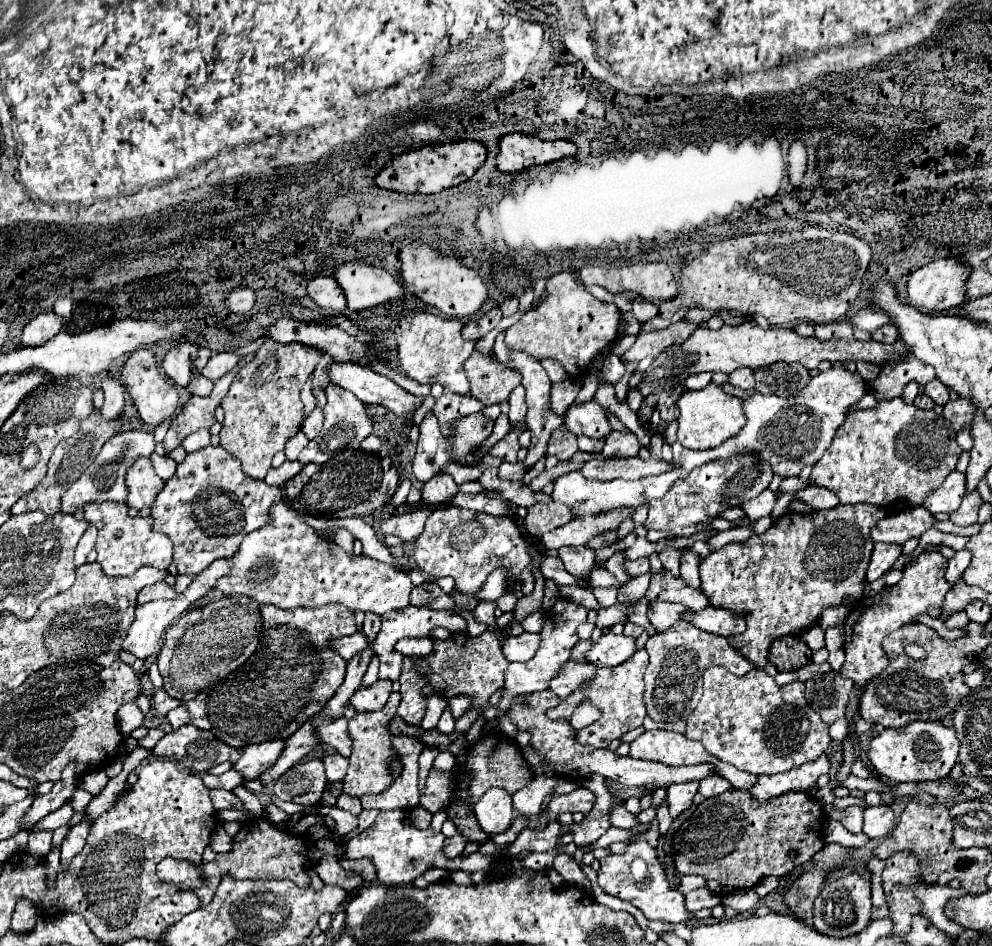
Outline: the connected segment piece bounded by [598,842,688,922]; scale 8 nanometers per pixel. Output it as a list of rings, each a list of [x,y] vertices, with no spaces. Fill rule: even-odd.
[[[632,842],[624,854],[606,856],[600,862],[598,884],[606,894],[638,906],[648,920],[664,920],[664,922],[688,920],[688,910],[684,908],[684,896],[670,888],[656,850],[646,842]]]

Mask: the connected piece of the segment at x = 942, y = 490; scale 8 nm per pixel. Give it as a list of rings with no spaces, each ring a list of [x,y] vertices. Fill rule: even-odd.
[[[954,470],[946,476],[942,486],[924,500],[922,506],[926,506],[932,514],[940,514],[940,512],[952,514],[952,512],[956,512],[956,508],[960,508],[960,502],[964,496],[966,496],[964,474]]]

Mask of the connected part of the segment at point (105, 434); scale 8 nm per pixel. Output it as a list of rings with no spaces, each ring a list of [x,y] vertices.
[[[94,410],[80,426],[80,430],[70,436],[68,440],[60,442],[56,448],[54,448],[54,454],[48,462],[48,472],[46,476],[42,478],[42,482],[34,488],[36,492],[30,492],[28,500],[26,498],[20,498],[14,508],[12,508],[12,514],[22,514],[26,512],[26,506],[32,502],[36,506],[36,510],[44,512],[44,514],[56,514],[60,510],[60,498],[62,494],[70,488],[72,482],[76,482],[76,478],[80,476],[80,472],[84,472],[84,468],[88,468],[88,464],[96,458],[96,452],[100,452],[100,448],[104,446],[104,442],[108,438],[112,438],[112,434],[120,432],[122,430],[122,420],[116,420],[116,424],[104,424],[104,420],[100,420],[100,412]]]

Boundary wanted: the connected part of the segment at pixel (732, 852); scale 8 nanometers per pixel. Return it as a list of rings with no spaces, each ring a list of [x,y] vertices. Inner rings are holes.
[[[732,788],[716,798],[706,798],[678,828],[676,836],[682,836],[682,848],[672,854],[672,864],[680,874],[704,876],[708,890],[726,896],[740,888],[752,888],[766,876],[784,876],[812,858],[824,848],[824,824],[820,802],[806,792],[788,792],[760,804],[746,790]],[[790,850],[798,852],[794,862],[786,856]]]

